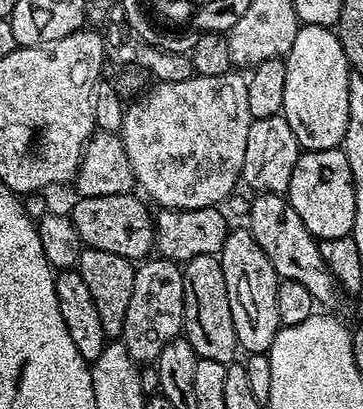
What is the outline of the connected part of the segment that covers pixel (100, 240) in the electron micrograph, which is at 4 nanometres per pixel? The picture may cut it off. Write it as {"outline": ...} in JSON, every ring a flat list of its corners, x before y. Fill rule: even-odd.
{"outline":[[135,194,84,196,76,201,69,209,69,215,80,241,86,247,109,250,109,254,121,254,121,258,132,262,142,262,152,255,155,248,155,216]]}

